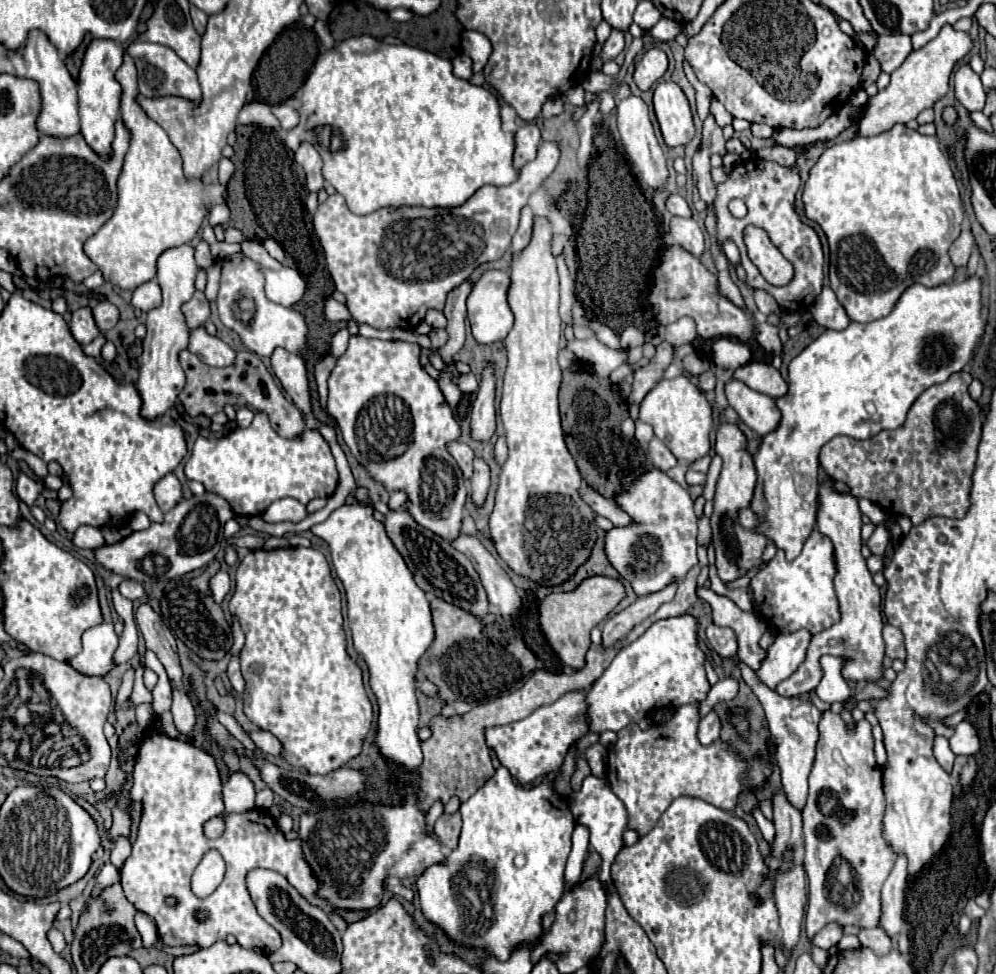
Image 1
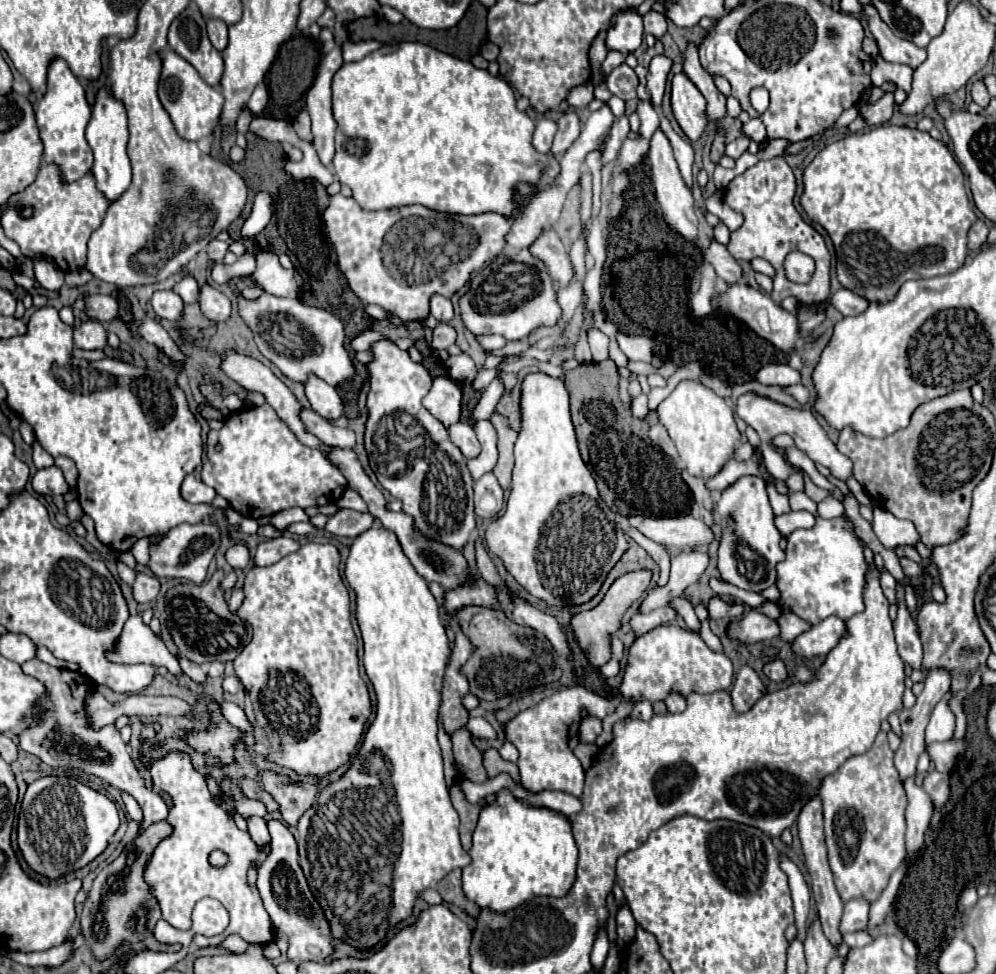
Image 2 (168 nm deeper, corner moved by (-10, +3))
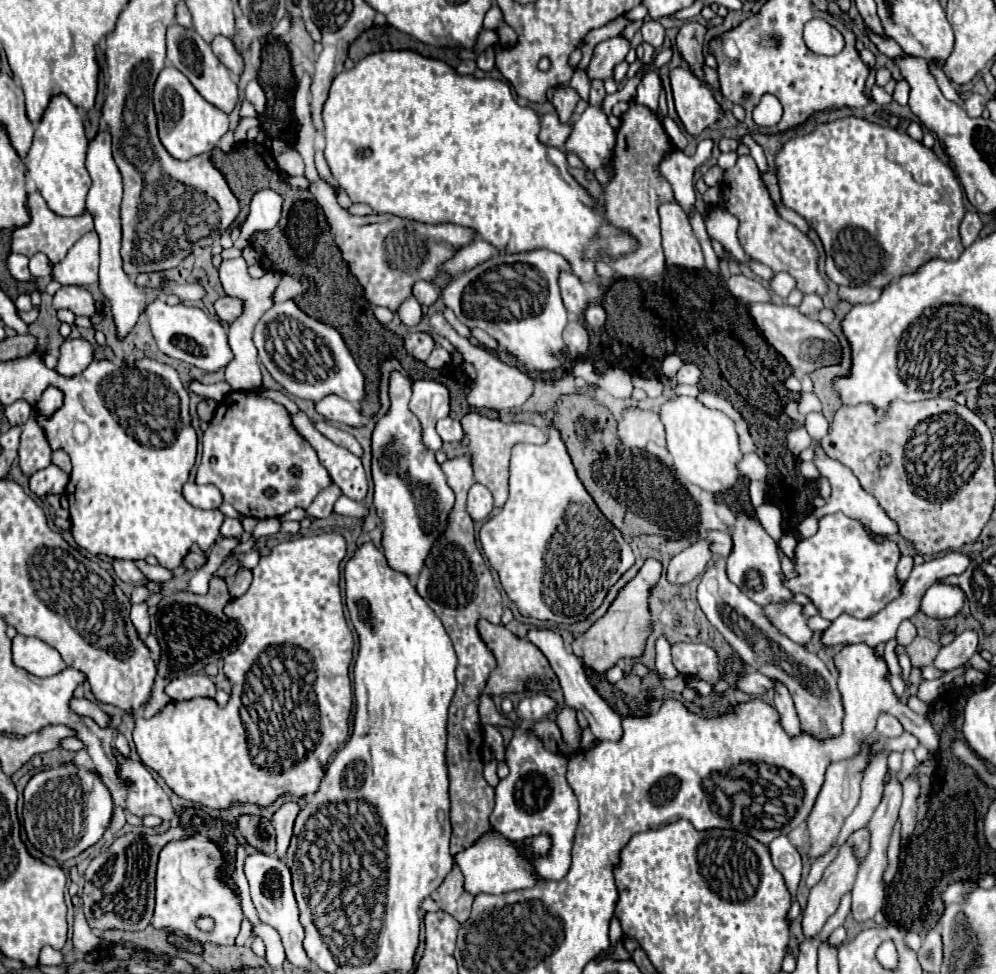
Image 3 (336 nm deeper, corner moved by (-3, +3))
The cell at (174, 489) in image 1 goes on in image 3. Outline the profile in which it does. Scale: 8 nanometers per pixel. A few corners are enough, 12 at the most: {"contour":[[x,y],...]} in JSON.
{"contour":[[186,482],[186,502],[202,510],[222,504],[216,486]]}

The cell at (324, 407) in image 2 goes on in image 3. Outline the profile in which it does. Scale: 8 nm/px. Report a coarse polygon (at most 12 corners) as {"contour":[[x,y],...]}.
{"contour":[[334,396],[314,402],[330,422],[360,426],[360,410]]}

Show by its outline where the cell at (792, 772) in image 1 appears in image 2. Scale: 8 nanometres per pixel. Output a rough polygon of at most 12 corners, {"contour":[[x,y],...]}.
{"contour":[[817,796],[797,826],[823,932],[843,942],[843,900],[827,862]]}

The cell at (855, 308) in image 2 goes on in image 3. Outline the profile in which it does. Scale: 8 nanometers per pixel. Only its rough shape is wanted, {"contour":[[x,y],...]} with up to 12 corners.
{"contour":[[840,286],[838,296],[850,304],[868,304],[880,296],[872,286]]}

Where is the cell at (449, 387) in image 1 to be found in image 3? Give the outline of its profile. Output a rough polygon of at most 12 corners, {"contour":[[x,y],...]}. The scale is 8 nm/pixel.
{"contour":[[434,380],[412,386],[410,410],[422,438],[440,450],[436,422],[450,412],[446,386]]}

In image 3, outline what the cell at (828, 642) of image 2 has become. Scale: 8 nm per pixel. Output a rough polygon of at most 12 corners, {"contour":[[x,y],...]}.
{"contour":[[948,552],[914,566],[902,592],[868,620],[838,616],[820,642],[878,646],[920,610],[940,578],[962,574],[970,560]]}

